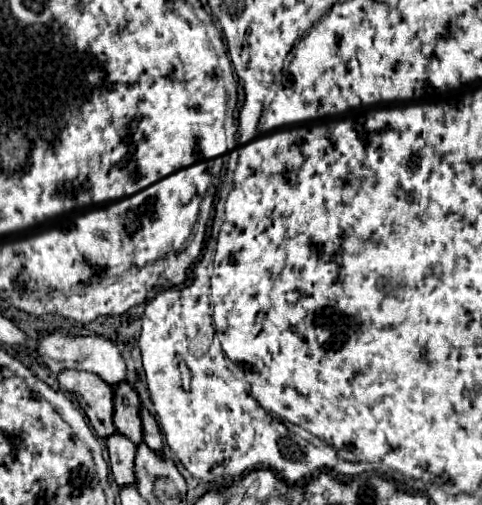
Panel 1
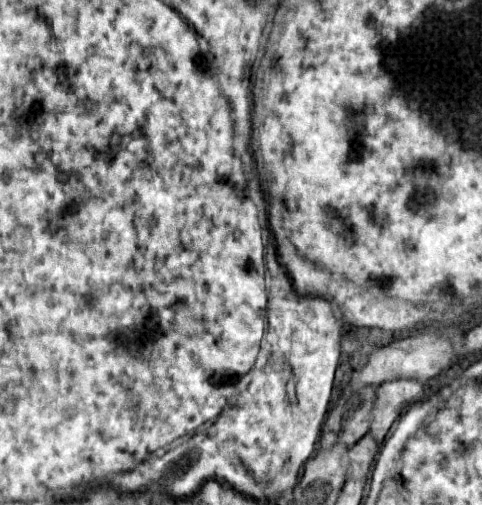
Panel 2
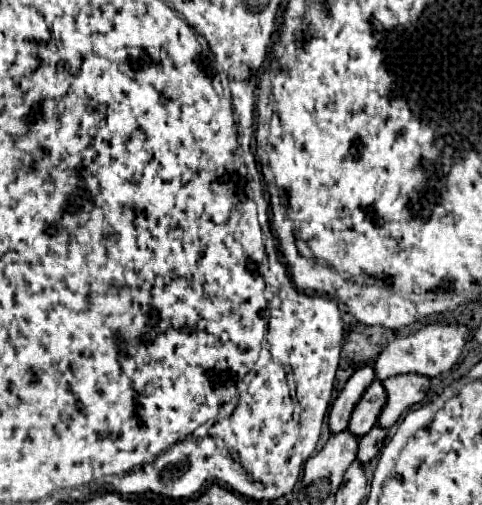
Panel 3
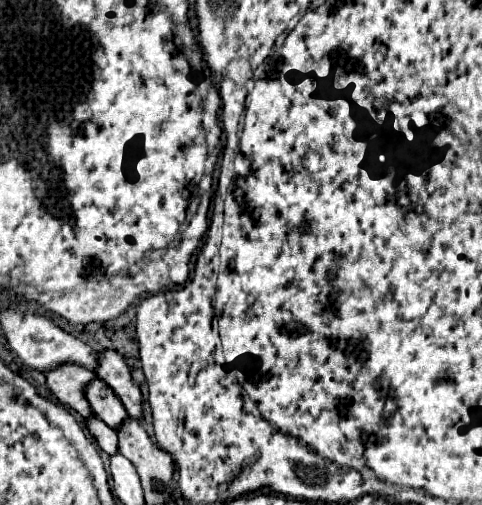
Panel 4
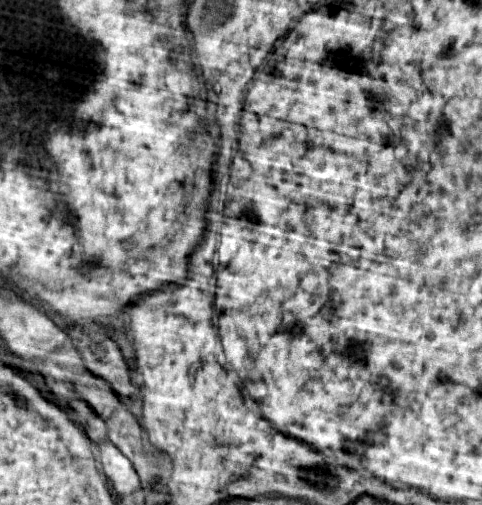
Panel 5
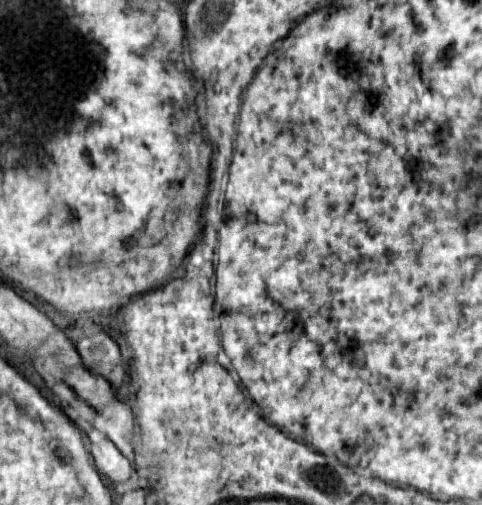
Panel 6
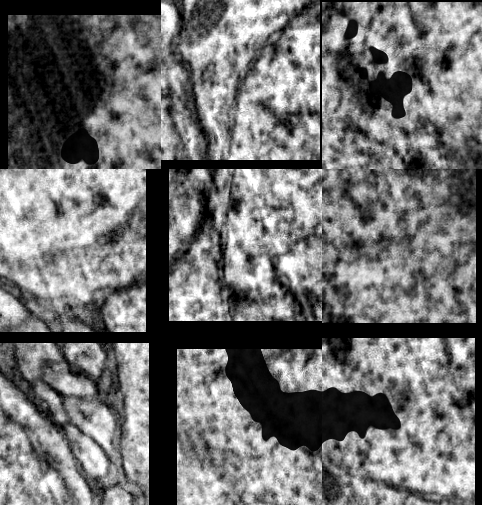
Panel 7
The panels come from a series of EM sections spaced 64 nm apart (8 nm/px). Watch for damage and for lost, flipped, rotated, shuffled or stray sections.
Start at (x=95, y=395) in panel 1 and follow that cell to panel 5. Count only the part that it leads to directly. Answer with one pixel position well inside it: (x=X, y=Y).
(x=59, y=370)

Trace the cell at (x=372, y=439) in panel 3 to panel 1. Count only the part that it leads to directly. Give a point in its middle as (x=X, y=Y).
(x=121, y=452)

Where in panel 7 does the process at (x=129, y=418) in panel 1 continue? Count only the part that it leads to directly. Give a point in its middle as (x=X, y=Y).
(x=68, y=381)

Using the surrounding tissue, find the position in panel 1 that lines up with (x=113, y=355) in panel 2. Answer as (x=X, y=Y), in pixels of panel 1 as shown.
(x=364, y=344)

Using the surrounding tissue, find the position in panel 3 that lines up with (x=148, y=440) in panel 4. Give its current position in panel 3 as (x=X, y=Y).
(x=333, y=440)

